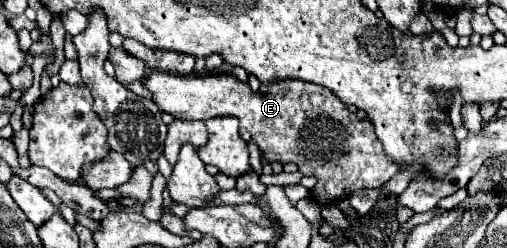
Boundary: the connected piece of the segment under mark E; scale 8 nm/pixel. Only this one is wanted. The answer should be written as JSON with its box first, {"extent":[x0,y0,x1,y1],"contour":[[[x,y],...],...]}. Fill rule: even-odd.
{"extent":[143,70,399,206],"contour":[[[159,70],[147,74],[143,78],[143,86],[153,94],[153,102],[159,106],[161,112],[167,112],[179,120],[209,120],[215,116],[235,116],[239,120],[239,136],[245,142],[255,142],[265,160],[281,164],[295,162],[301,174],[315,176],[319,180],[311,192],[317,194],[317,204],[321,206],[329,206],[337,200],[343,200],[351,192],[361,188],[379,188],[399,172],[399,164],[387,160],[371,120],[351,114],[347,106],[323,86],[315,86],[303,80],[279,80],[271,84],[261,84],[261,88],[253,92],[249,84],[239,82],[233,74],[191,72],[181,76]]]}

